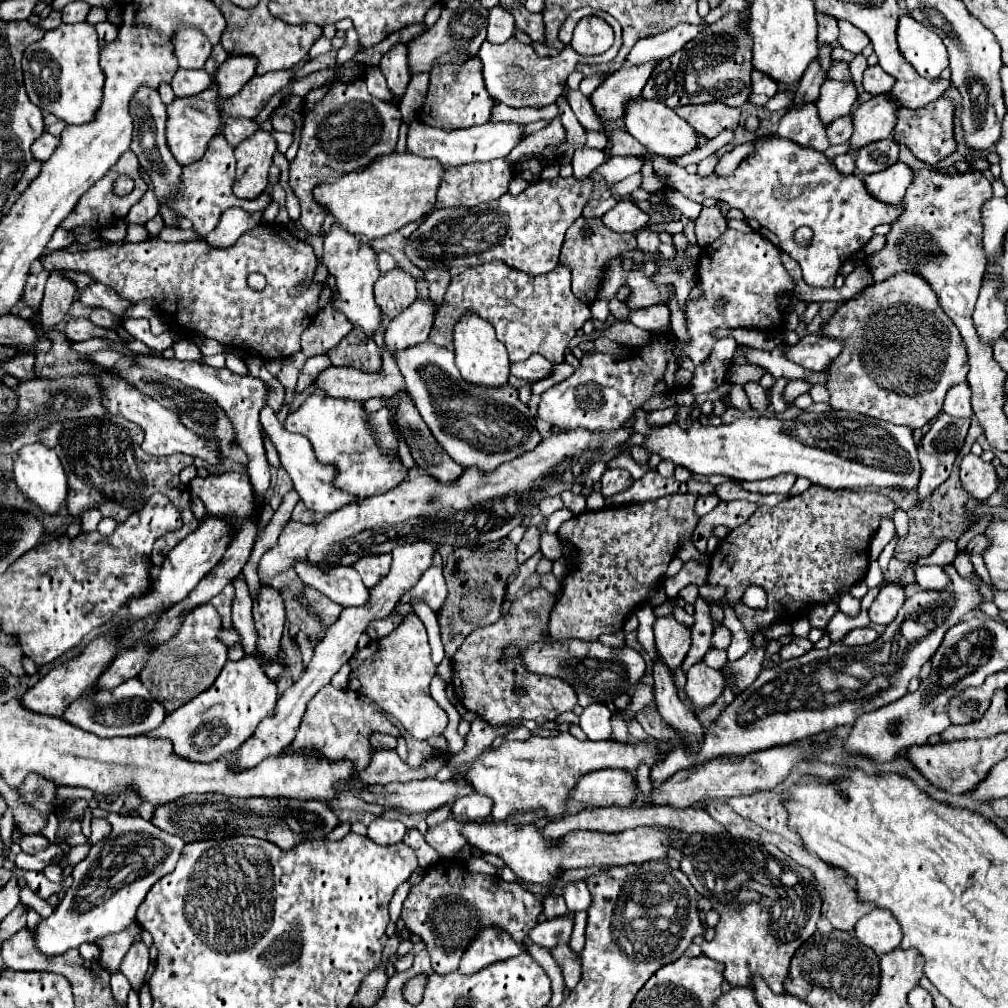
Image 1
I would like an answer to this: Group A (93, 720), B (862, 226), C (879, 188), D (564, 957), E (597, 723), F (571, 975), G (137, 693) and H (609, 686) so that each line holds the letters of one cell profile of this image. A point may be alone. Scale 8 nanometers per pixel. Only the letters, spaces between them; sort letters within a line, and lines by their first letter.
A G
B
C
D F
E
H

